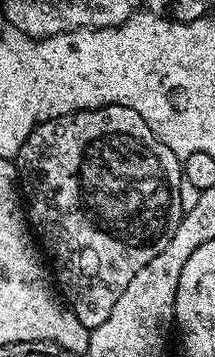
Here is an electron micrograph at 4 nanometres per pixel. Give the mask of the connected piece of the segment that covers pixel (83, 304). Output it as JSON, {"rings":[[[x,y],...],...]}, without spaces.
{"rings":[[[112,103],[108,107],[92,107],[89,111],[74,111],[70,115],[63,115],[39,125],[26,137],[22,149],[16,154],[16,174],[18,187],[22,192],[23,202],[26,204],[26,218],[42,248],[43,254],[50,260],[50,271],[54,276],[55,286],[59,294],[66,300],[67,306],[82,321],[86,328],[97,327],[110,317],[110,309],[114,309],[118,297],[122,297],[126,285],[146,261],[158,257],[158,253],[166,245],[174,226],[172,206],[176,203],[176,179],[178,183],[178,160],[174,152],[162,142],[150,129],[150,125],[134,109]]]}

